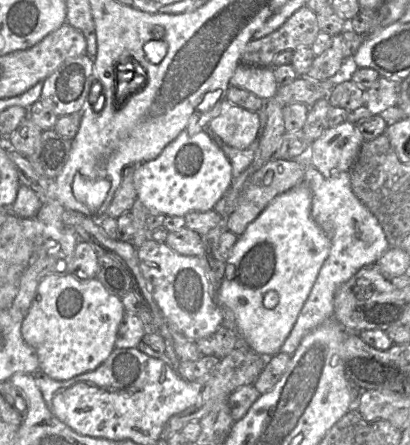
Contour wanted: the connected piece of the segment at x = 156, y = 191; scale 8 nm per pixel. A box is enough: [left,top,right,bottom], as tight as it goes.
[133,130,233,216]

